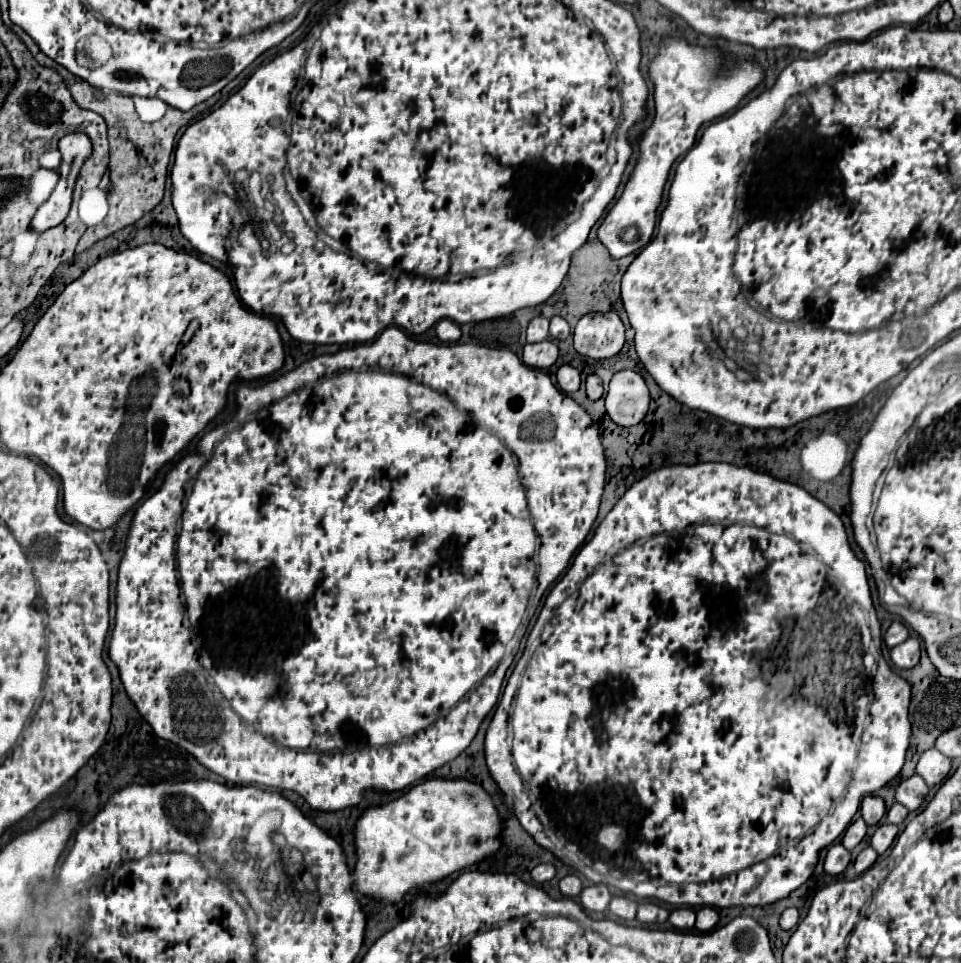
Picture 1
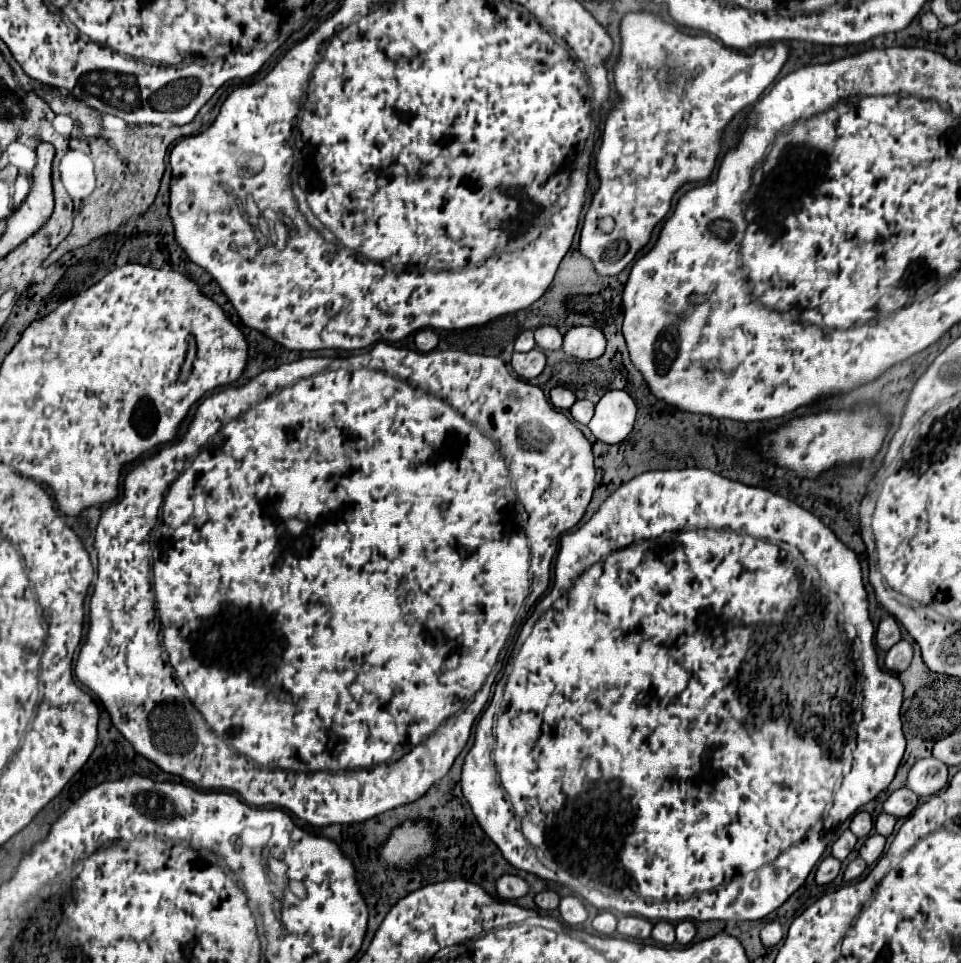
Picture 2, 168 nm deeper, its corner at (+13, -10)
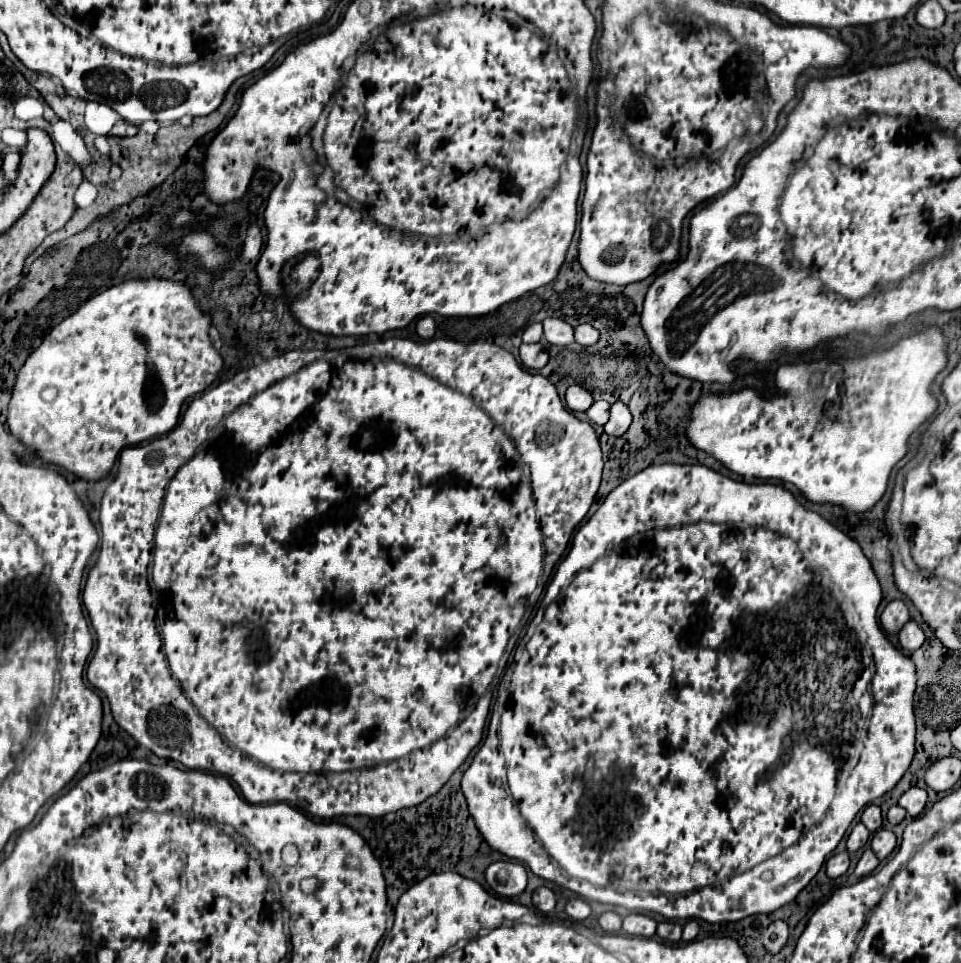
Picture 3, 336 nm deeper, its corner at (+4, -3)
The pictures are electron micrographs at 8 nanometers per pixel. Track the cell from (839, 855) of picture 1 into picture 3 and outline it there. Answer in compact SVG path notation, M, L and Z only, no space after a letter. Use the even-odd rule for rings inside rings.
M836 853L836 855L832 855L832 857L828 859L828 863L826 863L826 873L828 873L828 877L832 877L832 879L834 879L834 877L840 877L840 875L846 873L848 865L850 865L848 853Z

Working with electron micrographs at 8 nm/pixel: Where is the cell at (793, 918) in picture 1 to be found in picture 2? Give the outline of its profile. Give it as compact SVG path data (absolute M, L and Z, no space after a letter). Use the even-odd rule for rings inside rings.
M771 922L771 924L767 924L767 926L761 930L761 942L763 942L765 946L777 944L781 938L783 938L783 932L781 932L781 924L779 924L779 922Z

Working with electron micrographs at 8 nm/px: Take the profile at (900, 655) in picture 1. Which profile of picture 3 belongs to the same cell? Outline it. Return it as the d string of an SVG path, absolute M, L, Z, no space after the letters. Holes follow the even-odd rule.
M912 619L898 633L898 641L900 641L902 649L906 649L906 651L920 649L922 643L924 643L924 639L926 639L926 635L924 635L922 627L916 621L912 621Z

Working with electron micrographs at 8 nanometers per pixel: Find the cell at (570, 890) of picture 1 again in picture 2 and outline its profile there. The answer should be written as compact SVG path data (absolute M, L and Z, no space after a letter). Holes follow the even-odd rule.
M545 890L545 892L539 892L535 896L535 904L543 910L555 910L559 906L559 894L555 890Z

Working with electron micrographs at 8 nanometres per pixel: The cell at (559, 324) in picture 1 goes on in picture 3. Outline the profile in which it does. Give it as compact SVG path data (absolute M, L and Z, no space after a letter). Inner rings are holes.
M544 319L542 325L544 325L544 339L550 345L564 347L564 345L574 343L574 329L566 321L562 321L562 319Z

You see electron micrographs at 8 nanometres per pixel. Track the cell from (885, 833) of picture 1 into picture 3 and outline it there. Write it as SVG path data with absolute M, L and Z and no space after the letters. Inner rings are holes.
M878 829L872 837L870 847L878 859L886 859L896 847L896 835L890 829Z

